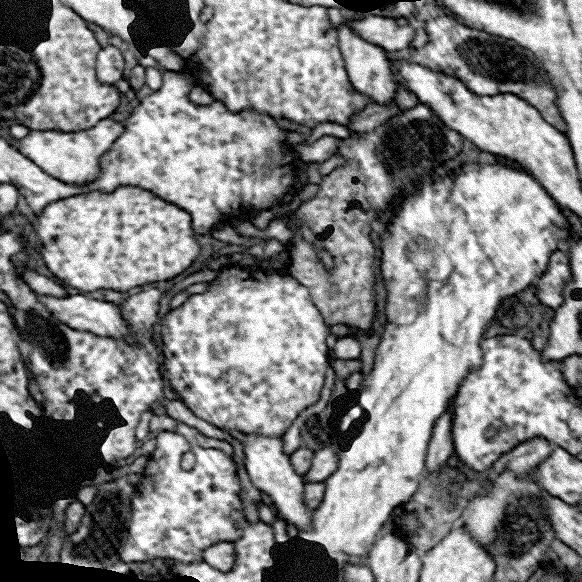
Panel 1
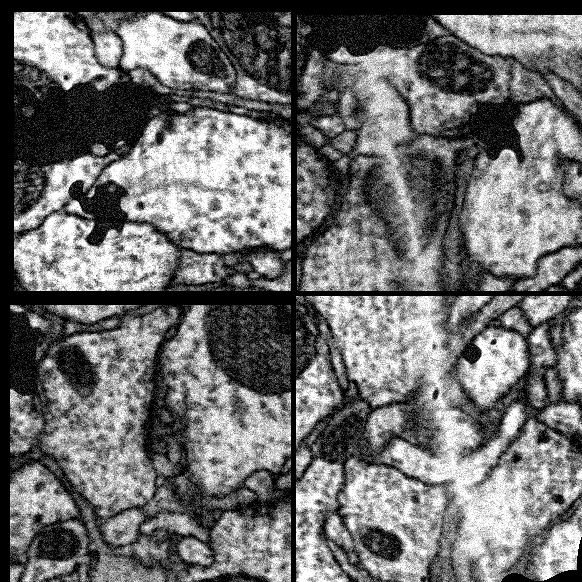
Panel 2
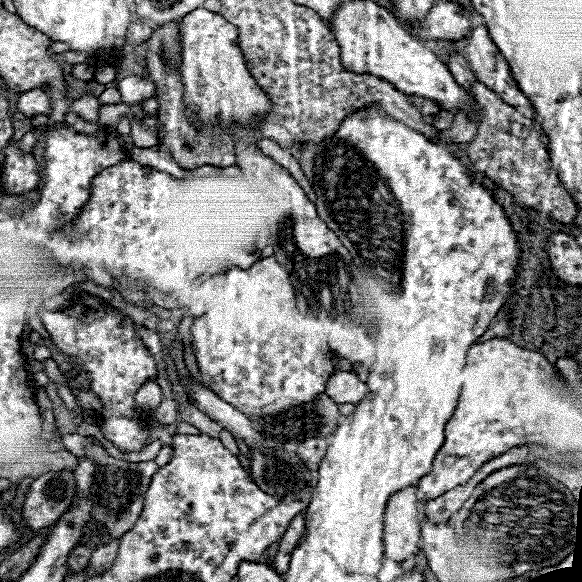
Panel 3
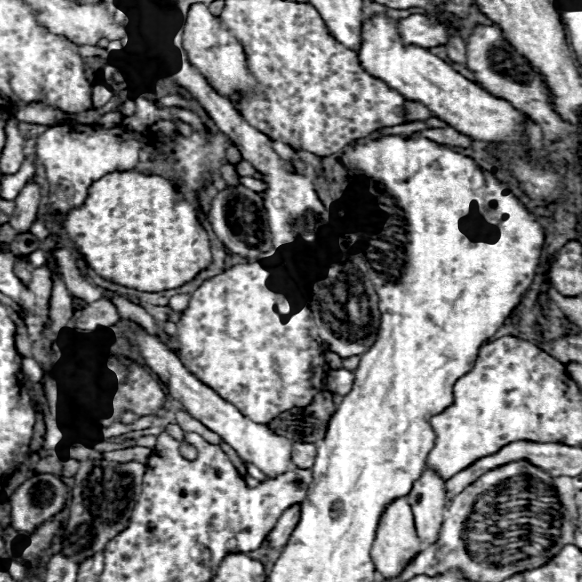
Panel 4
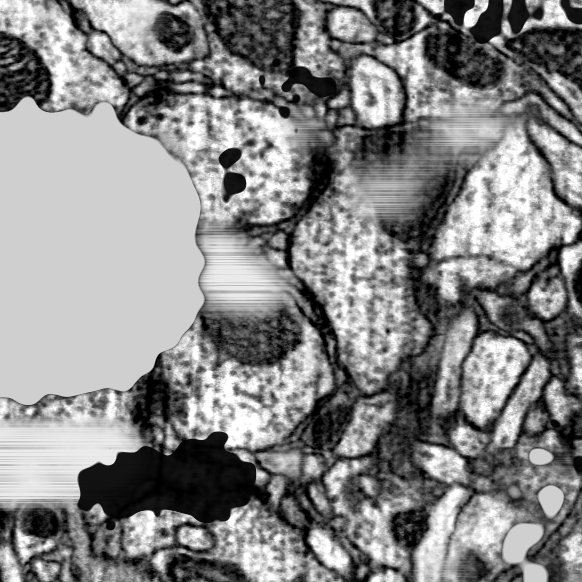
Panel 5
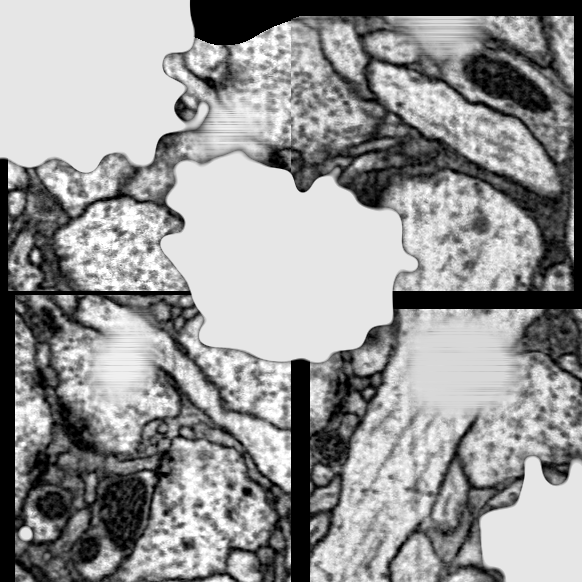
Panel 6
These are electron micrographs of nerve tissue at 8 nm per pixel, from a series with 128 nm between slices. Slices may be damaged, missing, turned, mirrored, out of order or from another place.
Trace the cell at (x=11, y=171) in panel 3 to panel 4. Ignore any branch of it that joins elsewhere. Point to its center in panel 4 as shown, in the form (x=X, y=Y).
(x=27, y=205)

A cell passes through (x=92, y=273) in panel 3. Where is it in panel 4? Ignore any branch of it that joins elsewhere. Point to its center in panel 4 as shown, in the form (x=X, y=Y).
(x=127, y=310)

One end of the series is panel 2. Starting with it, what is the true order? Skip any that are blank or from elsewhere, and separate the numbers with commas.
2, 5, 1, 6, 4, 3

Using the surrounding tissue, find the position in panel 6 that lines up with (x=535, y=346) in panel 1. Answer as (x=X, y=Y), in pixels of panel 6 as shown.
(x=554, y=364)

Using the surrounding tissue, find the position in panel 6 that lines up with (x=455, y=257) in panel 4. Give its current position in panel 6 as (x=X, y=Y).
(x=447, y=272)

